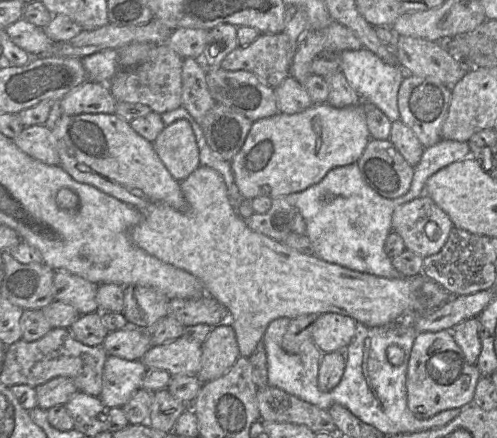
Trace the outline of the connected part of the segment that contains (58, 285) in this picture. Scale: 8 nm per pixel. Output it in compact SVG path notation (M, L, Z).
M59 270L55 271L53 285L54 299L73 306L80 315L98 311L98 284L74 273Z

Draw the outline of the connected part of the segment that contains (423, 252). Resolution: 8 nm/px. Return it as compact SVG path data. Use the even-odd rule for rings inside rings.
M424 194L400 205L392 215L392 231L401 236L406 250L423 258L442 249L452 228L449 216Z

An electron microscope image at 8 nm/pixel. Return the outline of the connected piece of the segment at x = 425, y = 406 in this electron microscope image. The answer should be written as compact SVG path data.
M452 331L418 333L410 354L406 377L408 408L418 418L430 418L448 409L459 409L473 401L481 377L477 366L467 362Z

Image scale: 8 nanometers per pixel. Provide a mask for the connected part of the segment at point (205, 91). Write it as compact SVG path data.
M183 58L182 106L200 125L215 104L206 82L206 66L200 60Z

